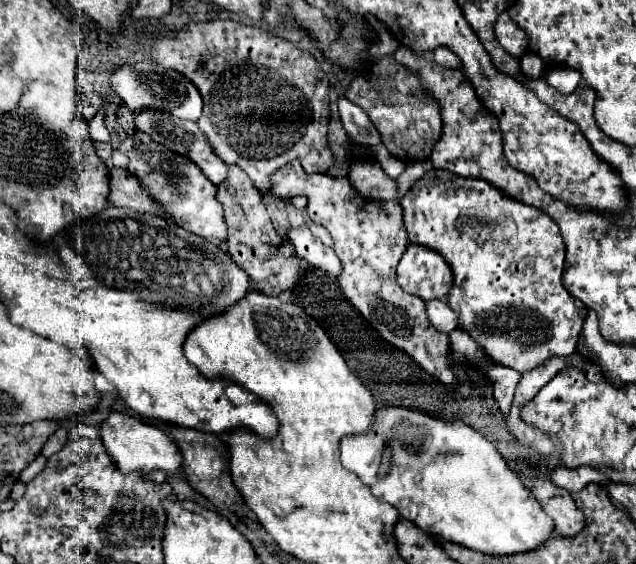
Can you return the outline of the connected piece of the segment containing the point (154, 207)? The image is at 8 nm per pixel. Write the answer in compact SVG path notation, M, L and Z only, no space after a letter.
M110 168L110 202L120 208L130 208L142 214L156 214L164 216L164 206L160 206L152 196L142 188L140 180L132 176L128 170L122 168Z

